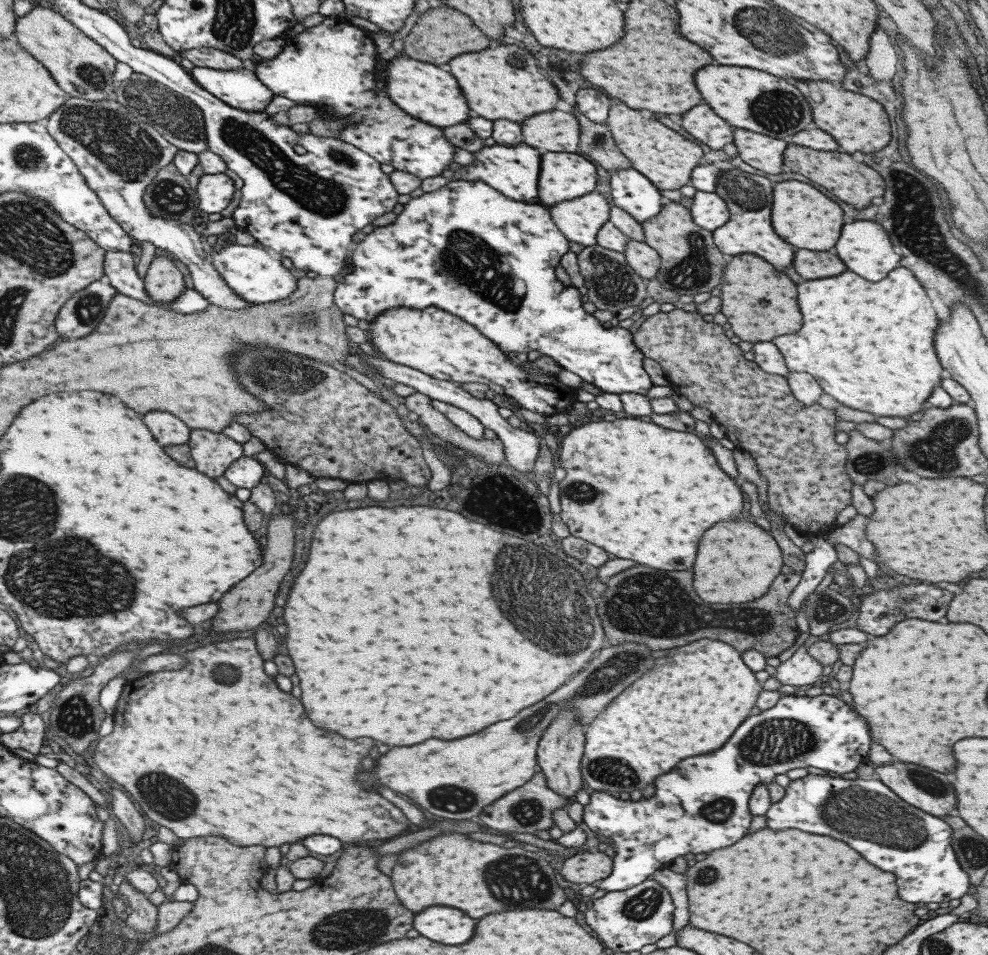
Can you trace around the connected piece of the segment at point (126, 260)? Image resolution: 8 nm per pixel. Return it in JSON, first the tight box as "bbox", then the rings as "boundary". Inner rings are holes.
{"bbox":[103,251,154,304],"boundary":[[[104,251],[103,272],[104,281],[108,282],[117,293],[145,304],[154,304],[146,296],[142,279],[136,275],[130,252]]]}

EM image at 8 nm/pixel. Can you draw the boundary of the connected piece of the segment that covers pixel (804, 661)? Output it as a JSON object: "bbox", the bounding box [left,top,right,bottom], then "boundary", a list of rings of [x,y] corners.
{"bbox":[771,645,823,688],"boundary":[[[800,645],[790,658],[775,667],[771,679],[797,688],[805,684],[815,685],[821,679],[821,670],[823,666],[811,658],[804,646]]]}

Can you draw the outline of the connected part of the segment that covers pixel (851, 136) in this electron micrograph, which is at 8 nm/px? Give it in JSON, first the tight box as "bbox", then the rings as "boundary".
{"bbox":[789,80,891,154],"boundary":[[[789,80],[809,103],[813,120],[817,128],[827,132],[847,154],[853,152],[877,152],[881,150],[891,138],[889,122],[884,108],[872,98],[851,92],[843,88],[837,89],[828,81],[821,80]]]}

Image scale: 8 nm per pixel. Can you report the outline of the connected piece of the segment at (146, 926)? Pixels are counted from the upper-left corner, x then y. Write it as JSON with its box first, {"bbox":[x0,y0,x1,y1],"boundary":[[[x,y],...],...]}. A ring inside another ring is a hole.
{"bbox":[117,880,156,935],"boundary":[[[125,880],[118,885],[117,892],[127,898],[127,904],[131,908],[131,913],[124,920],[124,924],[137,933],[151,935],[156,923],[156,906],[149,903],[145,893],[135,890]]]}

